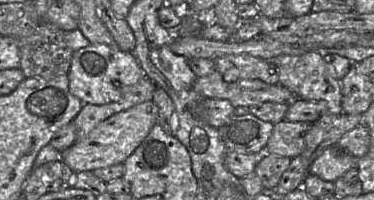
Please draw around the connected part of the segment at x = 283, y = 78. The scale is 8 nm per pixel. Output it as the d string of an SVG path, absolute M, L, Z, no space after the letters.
M310 51L298 56L279 55L267 61L273 64L278 71L278 84L289 89L296 98L309 101L324 101L326 113L334 115L343 113L341 82L333 75L322 53Z

